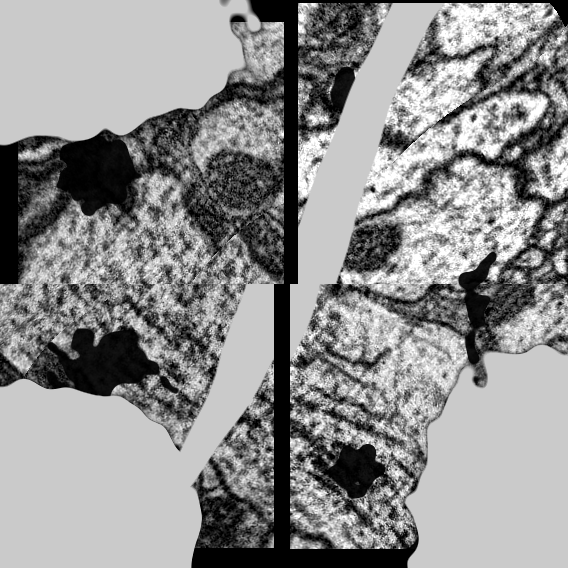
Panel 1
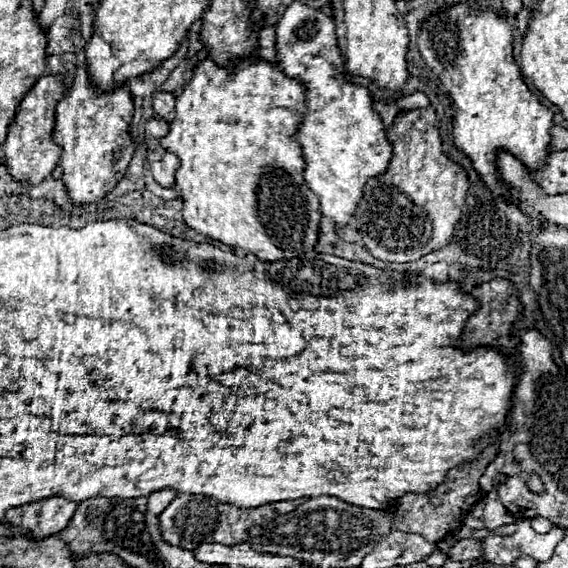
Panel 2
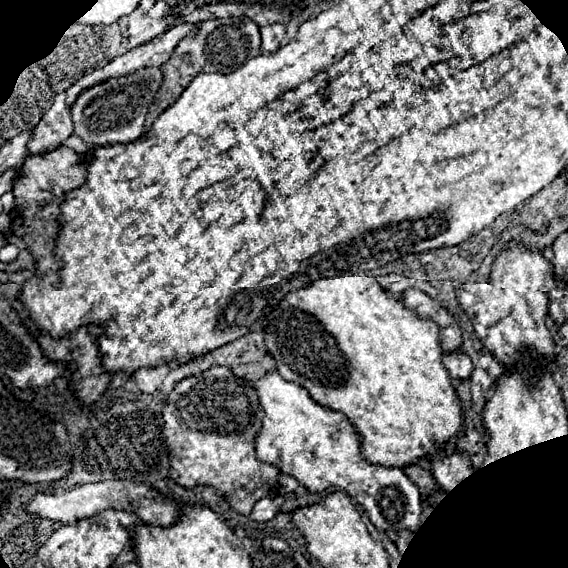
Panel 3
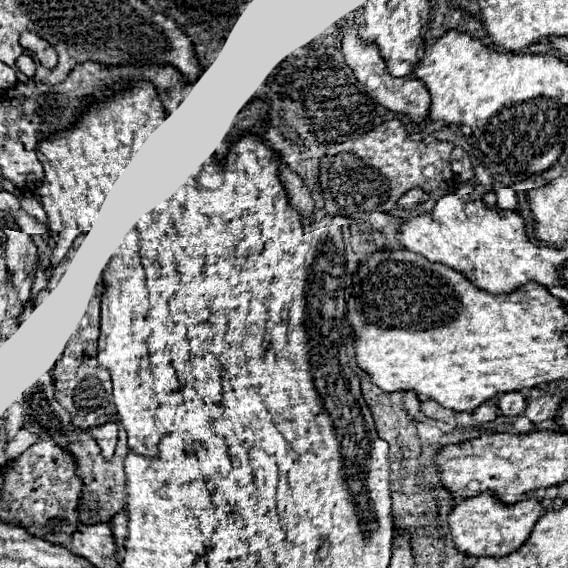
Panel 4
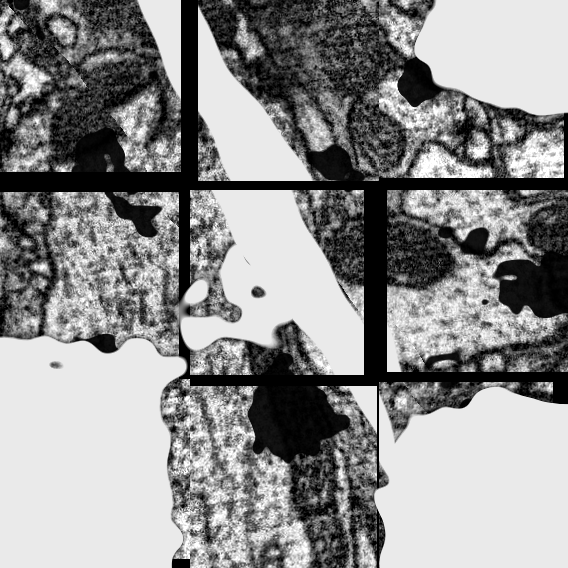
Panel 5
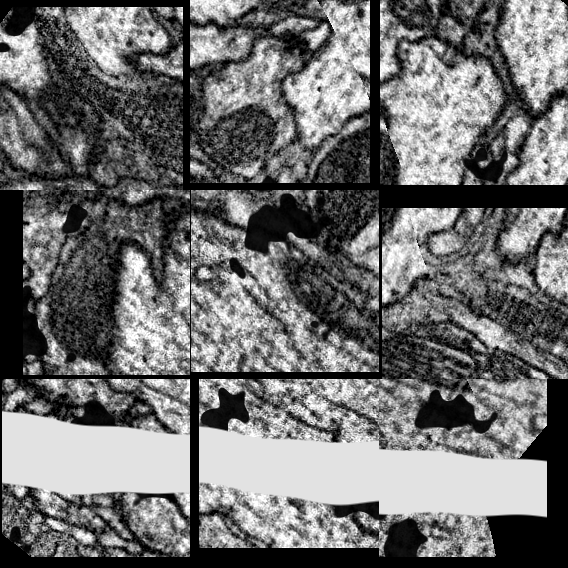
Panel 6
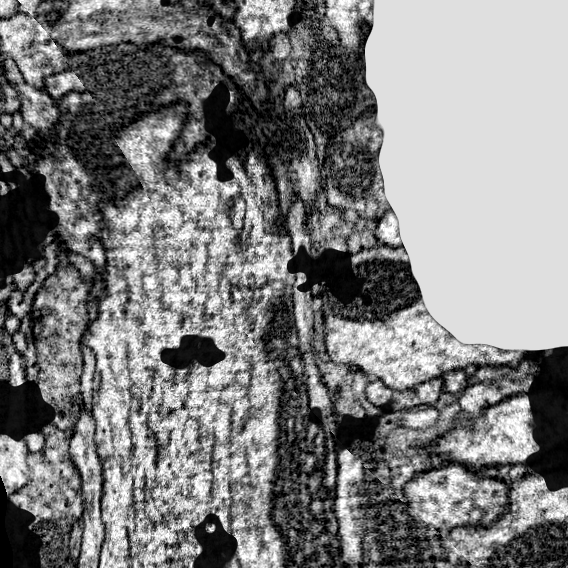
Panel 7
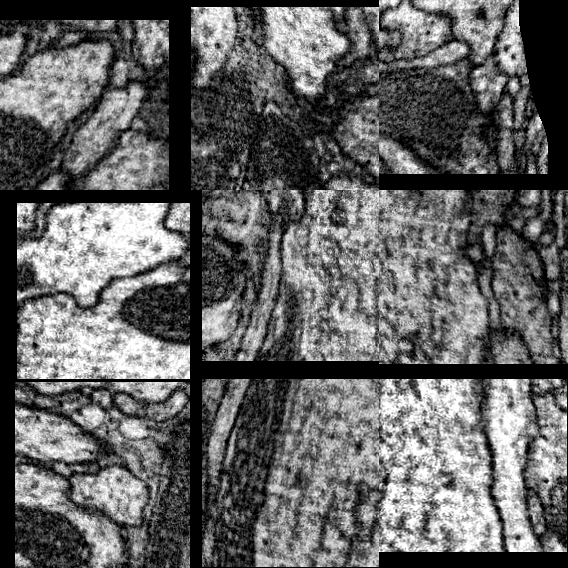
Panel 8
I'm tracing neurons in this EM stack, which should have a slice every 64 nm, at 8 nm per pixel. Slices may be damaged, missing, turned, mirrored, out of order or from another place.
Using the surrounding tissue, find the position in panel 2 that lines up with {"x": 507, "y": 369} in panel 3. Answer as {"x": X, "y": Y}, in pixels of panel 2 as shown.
{"x": 128, "y": 70}

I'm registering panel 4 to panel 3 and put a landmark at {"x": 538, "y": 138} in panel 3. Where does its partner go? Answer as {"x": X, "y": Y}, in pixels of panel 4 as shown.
{"x": 352, "y": 562}

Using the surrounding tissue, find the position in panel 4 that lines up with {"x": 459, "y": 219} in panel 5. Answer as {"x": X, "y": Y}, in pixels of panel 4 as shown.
{"x": 482, "y": 264}

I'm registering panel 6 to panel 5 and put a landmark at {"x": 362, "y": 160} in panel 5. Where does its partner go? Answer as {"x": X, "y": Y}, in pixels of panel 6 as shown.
{"x": 241, "y": 172}

